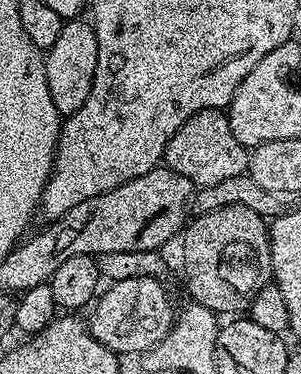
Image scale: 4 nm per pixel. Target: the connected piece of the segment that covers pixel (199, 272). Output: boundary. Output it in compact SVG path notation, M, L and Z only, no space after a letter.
M225 205L216 211L199 213L185 226L181 234L182 269L186 272L186 289L190 292L189 300L195 305L208 307L214 314L238 315L247 308L250 298L271 284L274 268L270 250L270 230L267 218L262 218L259 211L248 211L248 207Z

